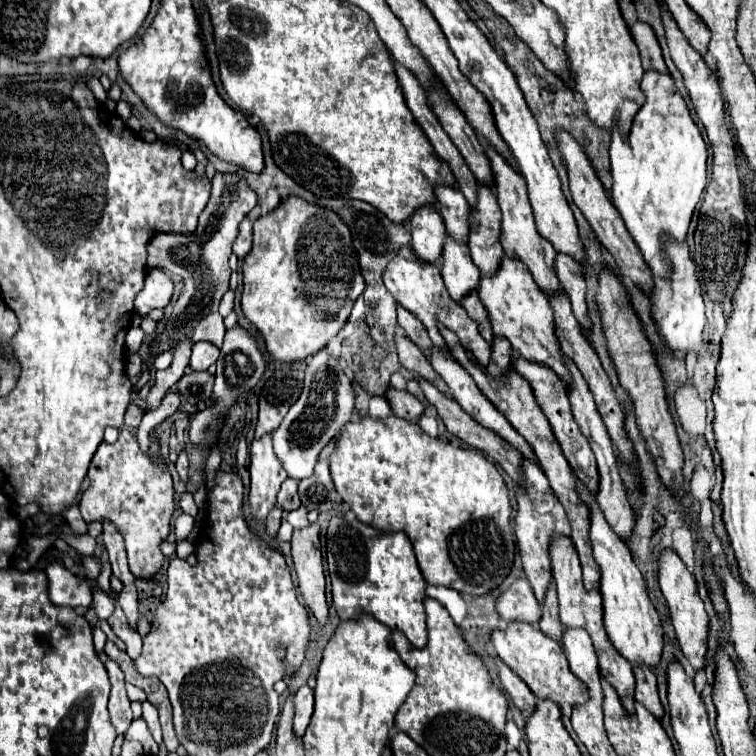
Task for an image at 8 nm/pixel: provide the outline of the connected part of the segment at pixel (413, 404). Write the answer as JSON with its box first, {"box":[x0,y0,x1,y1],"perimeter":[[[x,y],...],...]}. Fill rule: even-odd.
{"box":[386,389,424,421],"perimeter":[[[388,389],[386,391],[386,399],[392,407],[392,413],[396,417],[402,417],[406,421],[418,421],[418,417],[424,411],[424,405],[408,391],[398,391],[398,389]]]}

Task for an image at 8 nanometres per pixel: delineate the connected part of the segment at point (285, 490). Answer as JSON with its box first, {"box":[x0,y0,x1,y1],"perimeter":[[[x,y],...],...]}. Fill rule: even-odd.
{"box":[278,479,300,513],"perimeter":[[[286,479],[278,491],[278,505],[282,507],[282,511],[290,513],[294,509],[300,507],[300,499],[298,499],[298,481],[294,479]]]}

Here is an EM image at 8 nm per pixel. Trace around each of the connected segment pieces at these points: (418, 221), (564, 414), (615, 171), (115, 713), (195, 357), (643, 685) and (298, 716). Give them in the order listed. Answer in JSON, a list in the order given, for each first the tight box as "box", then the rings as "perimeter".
[{"box":[408,205,446,261],"perimeter":[[[422,205],[408,219],[412,233],[412,249],[422,261],[436,261],[442,255],[446,229],[440,213],[432,205]]]},{"box":[512,355,598,493],"perimeter":[[[520,355],[514,357],[512,369],[514,369],[516,373],[520,373],[520,375],[530,383],[530,387],[534,389],[536,403],[540,405],[542,413],[546,415],[546,419],[548,419],[548,423],[550,423],[550,427],[552,427],[552,431],[554,431],[554,437],[558,439],[558,443],[560,443],[560,447],[562,447],[562,451],[564,451],[564,457],[568,459],[568,463],[570,463],[570,467],[572,467],[572,471],[574,471],[574,475],[576,475],[580,481],[584,481],[592,493],[596,493],[596,491],[598,491],[598,469],[596,469],[594,453],[592,453],[592,449],[590,449],[586,437],[582,437],[582,431],[578,429],[578,425],[574,425],[574,417],[572,417],[572,413],[570,413],[570,401],[568,401],[568,395],[566,395],[566,387],[564,387],[564,383],[560,381],[560,377],[558,377],[554,371],[550,371],[550,367],[546,367],[546,365],[542,365],[542,363],[528,361],[528,359],[520,357]]]},{"box":[612,71,708,279],"perimeter":[[[648,71],[642,79],[642,91],[646,93],[646,103],[634,117],[628,141],[622,141],[616,129],[612,133],[612,201],[652,275],[668,279],[674,267],[666,257],[662,237],[670,237],[676,243],[686,239],[694,207],[708,183],[706,143],[670,75]]]},{"box":[106,659,132,735],"perimeter":[[[110,659],[106,661],[106,671],[112,683],[112,691],[110,691],[110,703],[108,703],[108,711],[110,711],[110,721],[116,729],[118,735],[126,733],[126,729],[132,723],[132,709],[130,709],[130,699],[126,697],[124,691],[124,673],[120,671],[120,667]]]},{"box":[190,341,220,371],"perimeter":[[[206,341],[196,343],[196,345],[192,347],[190,367],[192,367],[194,371],[206,371],[210,365],[214,365],[214,363],[216,363],[218,353],[220,353],[220,351],[218,351],[218,347],[214,347],[212,343],[206,343]]]},{"box":[634,665,662,719],"perimeter":[[[634,665],[634,677],[636,677],[636,699],[648,707],[658,719],[662,717],[662,705],[658,701],[658,689],[656,689],[656,677],[650,671],[650,667]]]},{"box":[294,685,314,737],"perimeter":[[[302,685],[294,695],[294,735],[302,737],[314,711],[314,695],[308,685]]]}]

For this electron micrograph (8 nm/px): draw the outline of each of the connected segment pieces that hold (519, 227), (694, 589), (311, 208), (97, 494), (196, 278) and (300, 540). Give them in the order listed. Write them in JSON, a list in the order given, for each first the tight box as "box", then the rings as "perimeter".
[{"box":[484,145,562,293],"perimeter":[[[490,145],[484,147],[488,159],[490,159],[490,167],[492,167],[492,177],[494,177],[494,189],[496,189],[496,197],[500,203],[500,211],[502,211],[502,247],[504,253],[508,257],[518,257],[528,271],[532,273],[536,285],[544,291],[544,293],[556,293],[562,291],[562,285],[558,283],[558,277],[554,273],[554,247],[538,233],[536,223],[534,223],[534,215],[528,203],[528,195],[526,195],[526,181],[520,173],[514,173],[514,167],[510,167],[510,163],[496,153]]]},{"box":[658,549,708,671],"perimeter":[[[664,549],[660,553],[658,563],[660,563],[658,583],[660,583],[662,595],[668,603],[668,609],[670,609],[670,619],[676,629],[676,639],[682,647],[682,653],[694,667],[694,671],[698,671],[706,663],[704,655],[706,655],[706,639],[708,639],[708,613],[704,611],[704,603],[698,597],[698,585],[696,585],[692,573],[688,571],[688,567],[682,563],[682,559],[672,549]]]},{"box":[242,197,364,361],"perimeter":[[[288,197],[276,211],[270,211],[254,223],[254,245],[244,257],[242,313],[260,331],[266,351],[276,361],[304,361],[306,357],[318,353],[318,349],[324,349],[344,327],[354,301],[362,293],[364,277],[358,267],[352,235],[336,213],[300,197]]]},{"box":[80,429,174,579],"perimeter":[[[120,429],[116,443],[100,443],[90,463],[88,477],[92,483],[80,499],[82,517],[86,521],[100,521],[102,517],[110,519],[124,535],[132,575],[144,579],[154,577],[164,561],[160,541],[170,533],[170,517],[174,513],[172,475],[158,443],[150,435],[150,449],[144,453],[138,445],[136,433],[130,429]]]},{"box":[146,173,258,373],"perimeter":[[[216,173],[216,177],[212,179],[212,195],[210,195],[210,201],[206,205],[206,209],[200,213],[200,223],[198,223],[198,229],[194,233],[188,233],[188,235],[174,235],[174,233],[156,233],[152,239],[150,239],[147,245],[147,265],[150,268],[158,268],[164,271],[170,271],[172,275],[184,280],[184,287],[178,295],[178,301],[172,309],[172,315],[168,317],[166,323],[170,323],[168,327],[164,327],[162,333],[154,333],[154,341],[150,345],[150,357],[146,359],[146,365],[148,369],[154,373],[154,359],[164,353],[164,351],[170,351],[174,345],[178,345],[178,341],[186,339],[188,335],[192,335],[194,327],[198,325],[198,321],[202,321],[204,315],[210,315],[210,313],[216,313],[218,311],[218,303],[222,299],[222,295],[228,291],[228,281],[230,281],[230,265],[228,265],[228,257],[232,253],[232,243],[238,235],[238,225],[240,221],[258,205],[258,199],[256,199],[256,193],[248,189],[246,181],[238,175],[222,175],[222,173]]]},{"box":[292,523,328,627],"perimeter":[[[316,523],[298,529],[292,535],[292,559],[298,575],[298,589],[320,627],[328,621],[324,591],[324,567],[320,555],[320,527]]]}]

